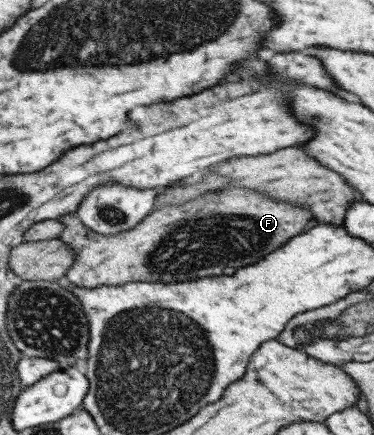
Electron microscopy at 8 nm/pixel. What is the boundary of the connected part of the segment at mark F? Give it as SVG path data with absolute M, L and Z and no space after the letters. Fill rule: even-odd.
M243 186L209 192L183 205L152 210L133 229L109 237L91 232L71 212L56 219L65 226L58 239L73 250L74 257L61 281L95 289L129 282L168 284L218 276L225 267L237 270L261 261L299 234L310 219L312 213L305 206L277 201Z

